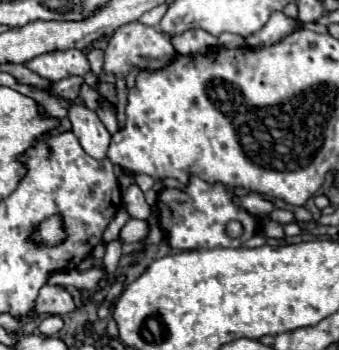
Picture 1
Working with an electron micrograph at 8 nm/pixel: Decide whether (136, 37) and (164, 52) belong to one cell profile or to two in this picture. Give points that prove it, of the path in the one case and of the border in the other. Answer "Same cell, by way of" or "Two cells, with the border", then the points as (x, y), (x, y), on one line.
Same cell, by way of (137, 38)

